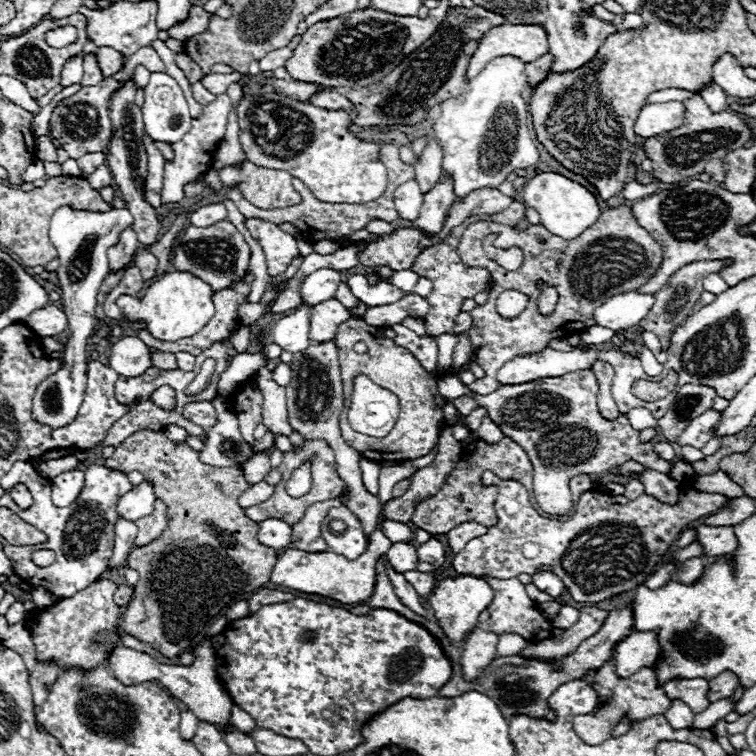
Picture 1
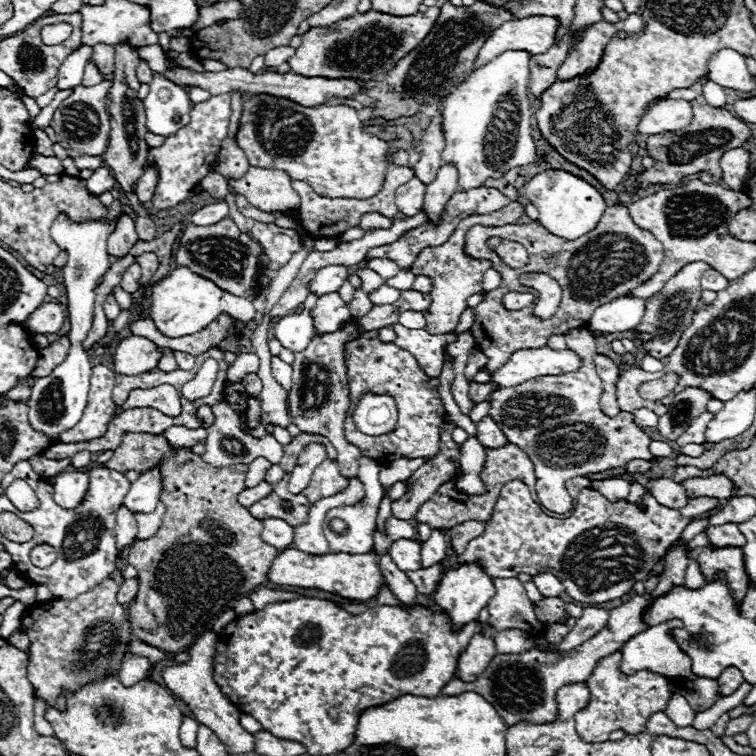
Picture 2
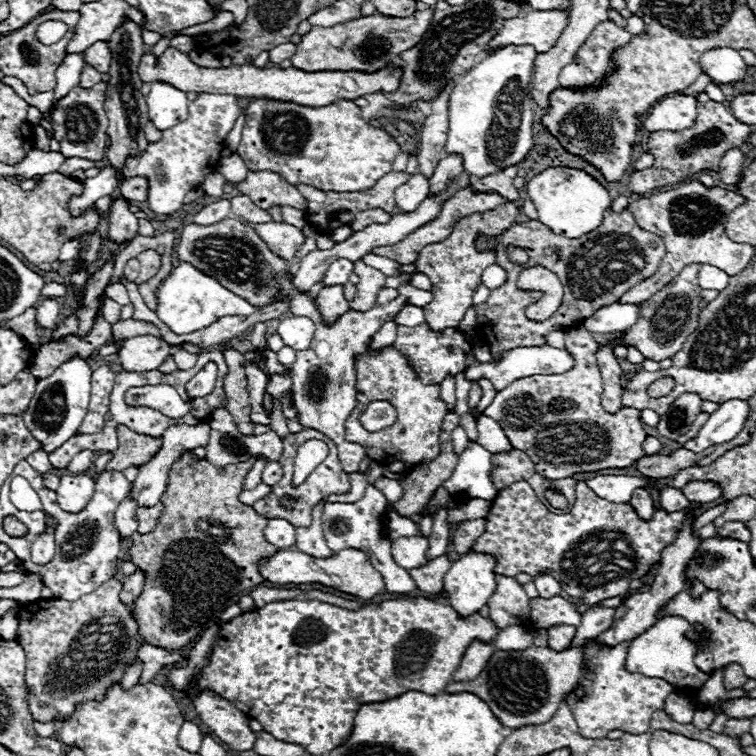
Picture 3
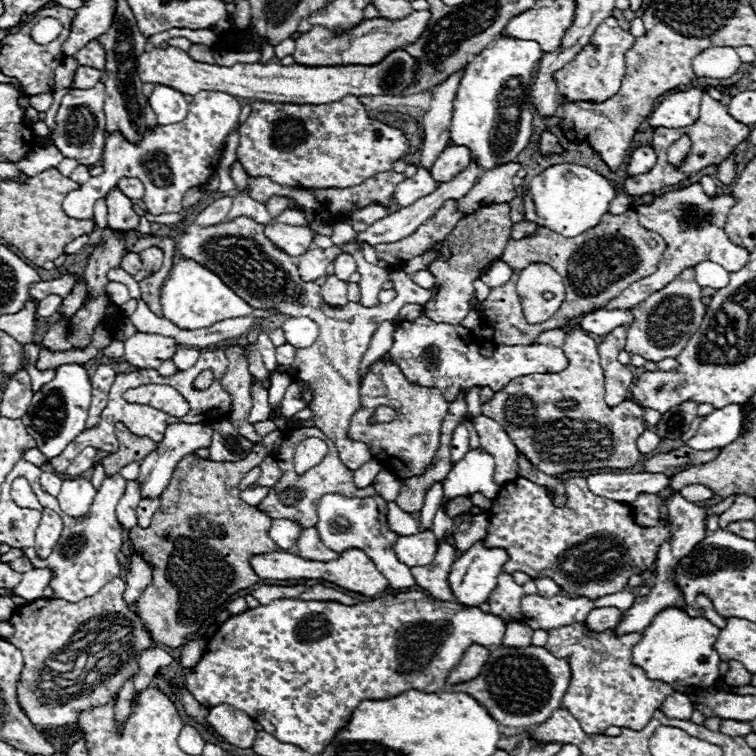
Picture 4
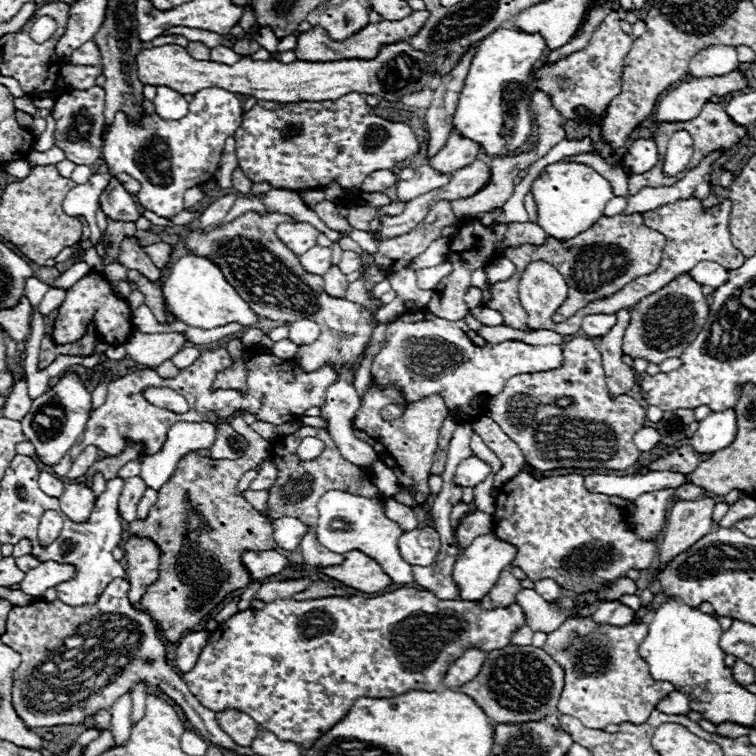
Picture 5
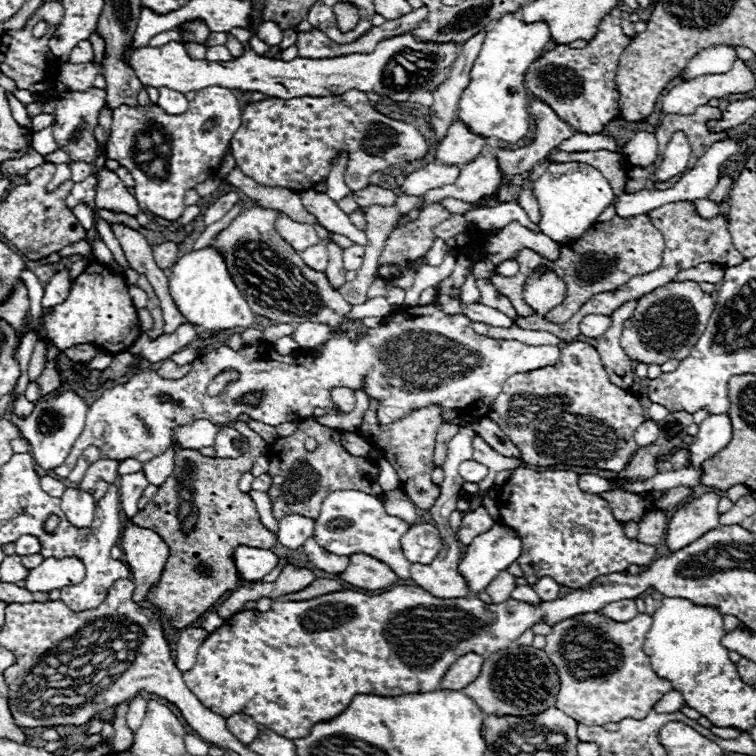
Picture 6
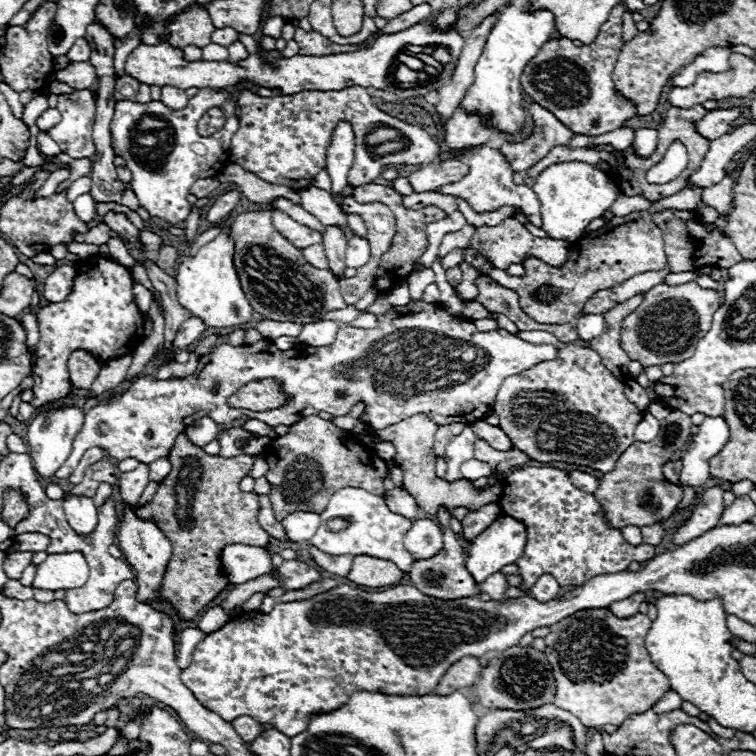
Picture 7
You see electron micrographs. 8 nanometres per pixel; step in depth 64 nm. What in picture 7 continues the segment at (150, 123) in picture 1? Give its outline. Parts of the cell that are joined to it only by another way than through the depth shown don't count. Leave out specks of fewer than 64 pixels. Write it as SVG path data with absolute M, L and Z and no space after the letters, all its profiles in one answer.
M164 86L162 88L162 98L160 102L172 110L180 110L180 108L186 108L186 94L184 90L178 90L178 88L172 88L172 86Z

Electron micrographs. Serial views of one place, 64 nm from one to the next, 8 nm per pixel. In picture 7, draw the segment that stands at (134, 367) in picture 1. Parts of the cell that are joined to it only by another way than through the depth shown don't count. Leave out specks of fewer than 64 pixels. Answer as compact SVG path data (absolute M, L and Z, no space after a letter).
M188 318L182 326L180 332L174 338L174 350L184 350L190 344L194 344L196 340L200 340L200 334L206 330L204 322L198 318Z

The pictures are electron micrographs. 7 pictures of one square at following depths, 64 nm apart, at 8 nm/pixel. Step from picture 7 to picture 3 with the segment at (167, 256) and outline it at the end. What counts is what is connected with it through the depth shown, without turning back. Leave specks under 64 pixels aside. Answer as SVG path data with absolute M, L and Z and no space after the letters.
M146 250L146 252L142 252L138 256L138 260L142 264L142 270L140 270L140 278L136 280L136 284L142 284L142 282L150 280L158 272L158 268L160 268L160 254L154 252L154 250Z

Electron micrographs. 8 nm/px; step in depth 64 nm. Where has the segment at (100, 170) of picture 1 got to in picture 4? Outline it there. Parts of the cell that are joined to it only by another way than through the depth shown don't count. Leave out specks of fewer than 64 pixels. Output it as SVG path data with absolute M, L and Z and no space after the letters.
M198 92L190 102L186 120L170 126L156 126L150 134L146 132L140 146L128 144L118 132L106 136L104 144L104 172L92 176L78 190L68 192L62 208L72 218L92 218L94 202L106 198L108 192L118 184L122 176L142 180L146 194L142 202L150 214L170 214L182 210L182 198L188 188L206 184L206 180L218 170L222 158L224 140L236 128L240 116L240 102L236 96L224 92Z

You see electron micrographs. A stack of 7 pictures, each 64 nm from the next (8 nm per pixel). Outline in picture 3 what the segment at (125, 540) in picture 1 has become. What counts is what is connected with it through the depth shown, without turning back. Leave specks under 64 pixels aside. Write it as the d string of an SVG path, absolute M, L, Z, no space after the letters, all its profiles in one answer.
M126 498L118 508L116 508L116 528L120 532L120 538L130 538L138 530L138 520L136 520L136 504Z

